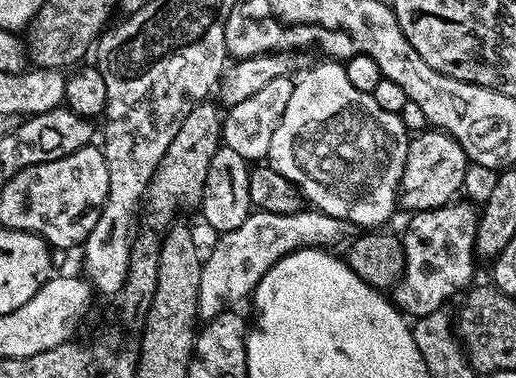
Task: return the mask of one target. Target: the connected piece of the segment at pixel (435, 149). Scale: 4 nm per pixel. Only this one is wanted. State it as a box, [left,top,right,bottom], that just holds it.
[398,128,468,212]

